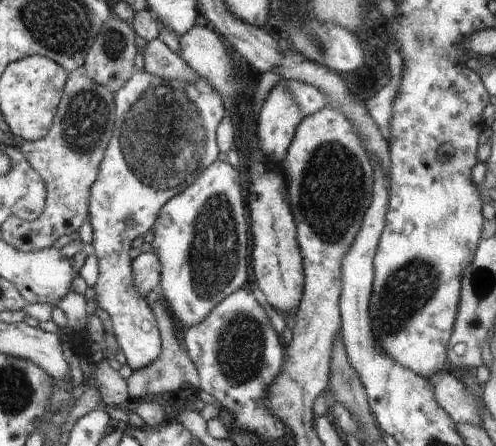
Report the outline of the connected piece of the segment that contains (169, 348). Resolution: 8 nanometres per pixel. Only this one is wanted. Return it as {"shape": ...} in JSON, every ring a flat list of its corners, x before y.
{"shape":[[161,297,150,306,155,315,155,321,161,339,161,352,156,361,143,369,135,369,131,377,127,379,128,393,132,401,139,399,156,397,164,399,172,396,177,390,184,387,191,387,196,390,199,386,199,377,195,365,189,359,187,351,181,341,181,336,175,330,176,322,173,320,171,309,164,303]]}

